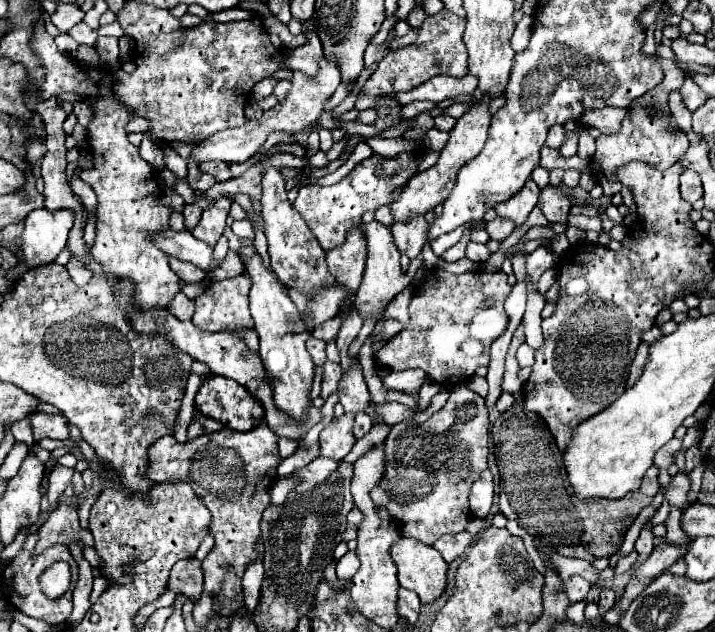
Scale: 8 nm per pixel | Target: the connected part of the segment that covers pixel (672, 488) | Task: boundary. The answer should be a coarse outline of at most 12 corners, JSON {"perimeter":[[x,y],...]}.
{"perimeter":[[680,472],[664,488],[668,504],[682,508],[690,480]]}

